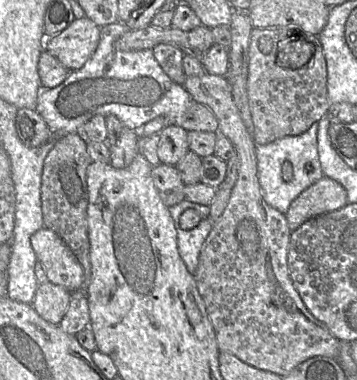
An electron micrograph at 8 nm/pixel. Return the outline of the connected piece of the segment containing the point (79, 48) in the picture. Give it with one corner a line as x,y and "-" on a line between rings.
84,16
60,33
48,37
44,50
59,60
70,71
81,68
92,56
100,41
101,27

